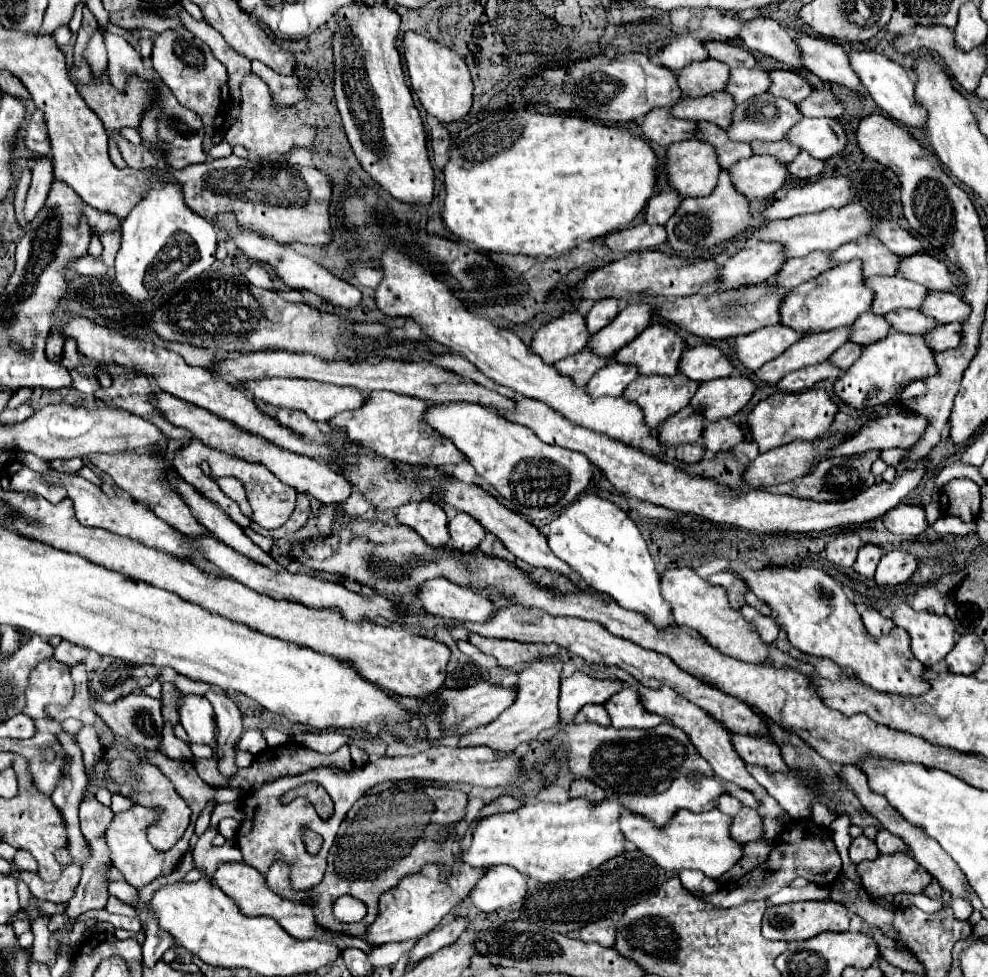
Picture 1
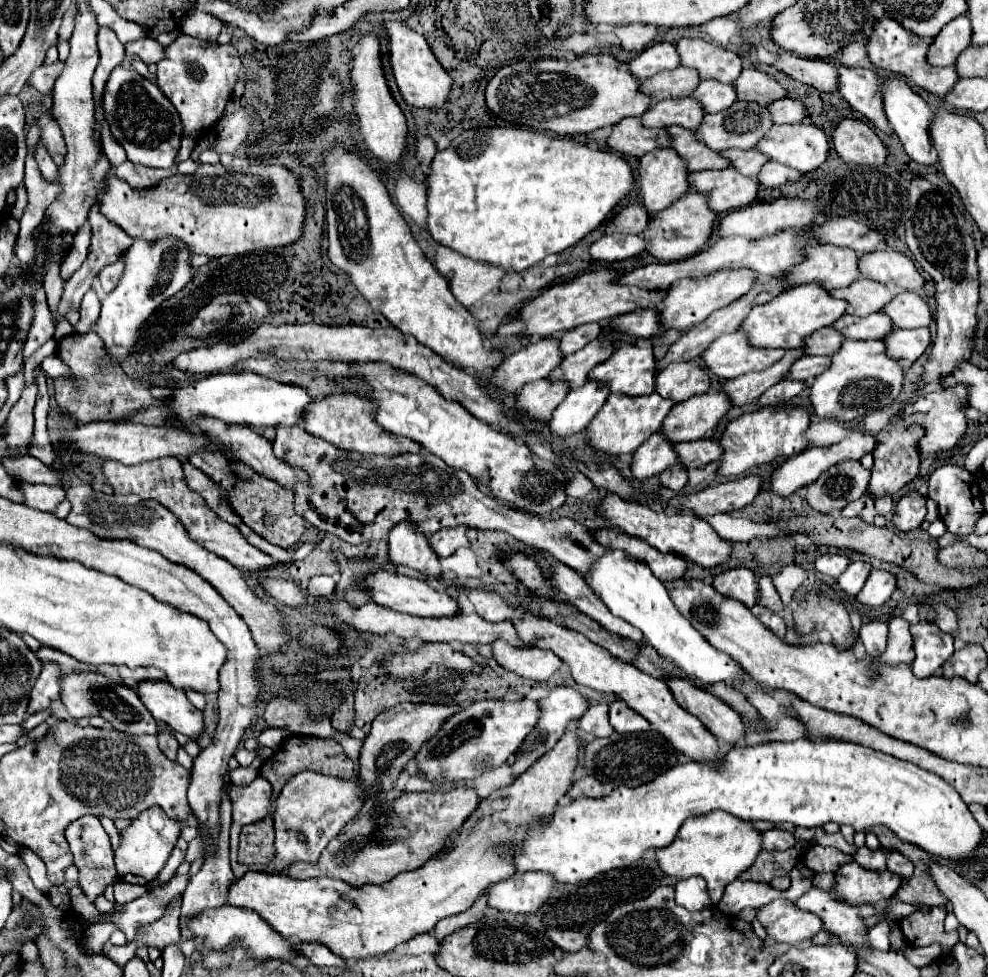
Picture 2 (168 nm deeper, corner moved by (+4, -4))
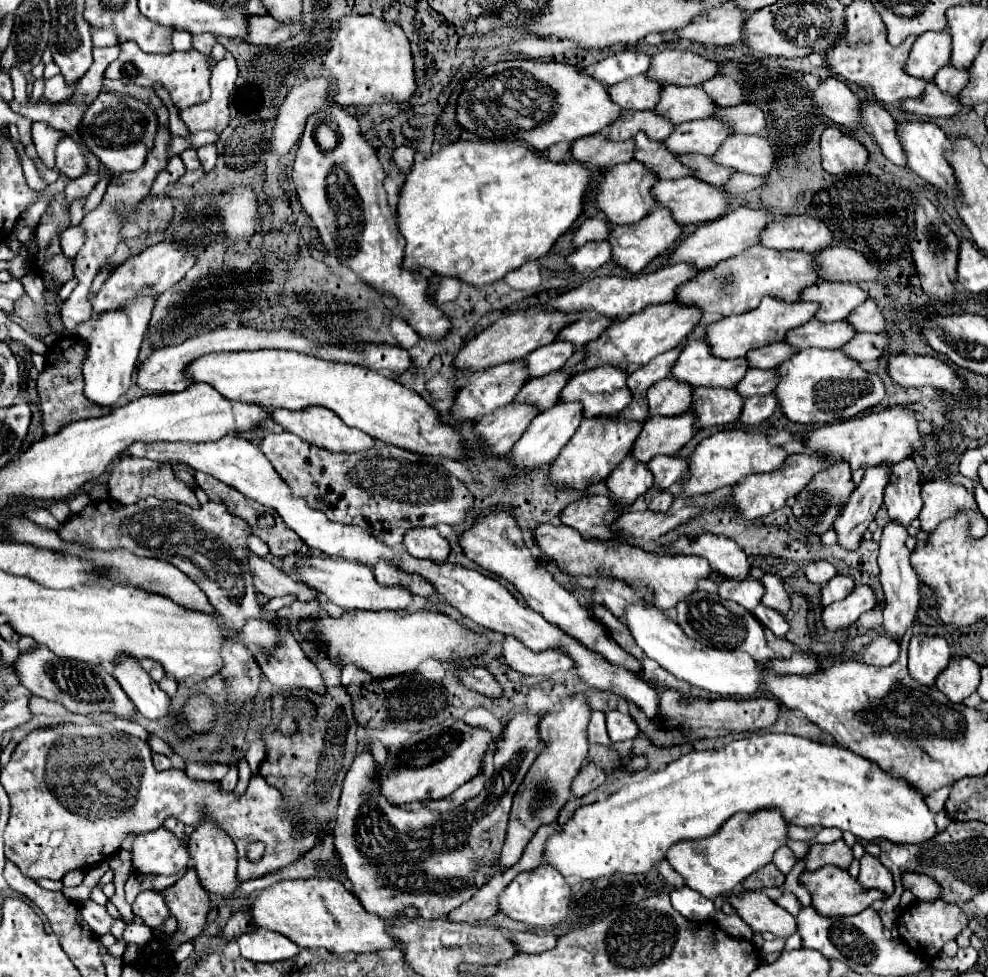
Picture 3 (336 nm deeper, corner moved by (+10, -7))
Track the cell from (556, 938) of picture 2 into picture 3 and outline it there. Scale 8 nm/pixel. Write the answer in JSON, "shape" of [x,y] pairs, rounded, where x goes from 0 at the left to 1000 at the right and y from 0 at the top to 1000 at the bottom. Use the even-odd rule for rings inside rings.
{"shape":[[[525,954],[519,958],[519,962],[521,966],[525,966],[527,974],[533,974],[533,976],[548,976],[552,972],[558,972],[564,966],[564,958],[560,956],[546,958],[541,954]]]}

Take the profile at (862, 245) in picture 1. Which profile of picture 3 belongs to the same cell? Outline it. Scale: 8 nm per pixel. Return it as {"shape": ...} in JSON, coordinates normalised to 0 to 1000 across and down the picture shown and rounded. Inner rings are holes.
{"shape":[[[764,250],[750,262],[728,268],[724,274],[710,278],[705,287],[697,287],[697,291],[691,291],[689,299],[685,301],[685,309],[705,311],[714,319],[728,319],[732,323],[742,323],[766,315],[774,303],[807,309],[811,299],[827,289],[831,289],[831,282],[827,278],[823,260],[780,256],[770,250]]]}

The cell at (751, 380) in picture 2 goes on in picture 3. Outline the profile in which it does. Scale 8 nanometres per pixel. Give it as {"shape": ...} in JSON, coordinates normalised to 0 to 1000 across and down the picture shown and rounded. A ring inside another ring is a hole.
{"shape":[[[701,397],[699,422],[705,424],[705,436],[734,436],[750,426],[754,407],[744,397]]]}

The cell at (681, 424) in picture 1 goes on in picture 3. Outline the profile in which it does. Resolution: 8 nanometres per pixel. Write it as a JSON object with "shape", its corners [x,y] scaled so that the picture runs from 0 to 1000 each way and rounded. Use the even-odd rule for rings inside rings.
{"shape":[[[637,465],[631,471],[631,475],[614,489],[614,497],[616,497],[618,510],[627,518],[635,518],[661,497],[661,485],[655,479],[655,475],[643,471]]]}

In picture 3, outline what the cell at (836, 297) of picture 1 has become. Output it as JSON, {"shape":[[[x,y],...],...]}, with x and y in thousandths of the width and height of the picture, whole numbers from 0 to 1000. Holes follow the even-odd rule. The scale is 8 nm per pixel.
{"shape":[[[772,305],[770,311],[764,317],[758,317],[754,321],[732,325],[716,336],[716,350],[720,354],[720,360],[728,366],[748,366],[754,364],[758,358],[793,350],[797,340],[803,336],[809,336],[811,332],[817,332],[827,321],[829,311],[827,309],[795,309],[786,305]]]}

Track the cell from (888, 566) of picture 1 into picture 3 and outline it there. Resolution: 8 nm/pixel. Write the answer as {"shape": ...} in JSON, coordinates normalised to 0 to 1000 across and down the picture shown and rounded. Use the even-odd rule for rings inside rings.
{"shape":[[[869,598],[857,612],[843,616],[833,624],[833,639],[835,643],[841,643],[841,645],[861,641],[873,626],[886,622],[886,618],[888,618],[888,612],[884,602]]]}

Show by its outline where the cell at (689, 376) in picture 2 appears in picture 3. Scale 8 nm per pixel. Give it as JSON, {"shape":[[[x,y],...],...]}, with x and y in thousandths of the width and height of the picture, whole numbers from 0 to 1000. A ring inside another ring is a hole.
{"shape":[[[677,385],[655,399],[655,409],[659,426],[687,426],[701,414],[701,395]]]}

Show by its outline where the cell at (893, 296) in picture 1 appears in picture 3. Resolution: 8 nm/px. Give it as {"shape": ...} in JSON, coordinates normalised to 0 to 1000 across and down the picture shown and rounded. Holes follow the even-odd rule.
{"shape":[[[829,289],[811,299],[811,307],[829,309],[831,315],[827,319],[829,330],[847,330],[855,328],[869,311],[873,311],[880,301],[865,291],[849,291],[849,289]]]}

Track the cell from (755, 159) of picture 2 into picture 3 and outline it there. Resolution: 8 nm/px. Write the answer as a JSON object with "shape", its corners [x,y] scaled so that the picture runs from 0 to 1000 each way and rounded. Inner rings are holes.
{"shape":[[[691,158],[687,160],[689,166],[693,166],[697,172],[705,174],[705,182],[714,184],[718,188],[724,190],[734,190],[738,186],[738,182],[744,178],[742,172],[734,172],[726,166],[722,166],[718,160],[710,160],[710,158]]]}

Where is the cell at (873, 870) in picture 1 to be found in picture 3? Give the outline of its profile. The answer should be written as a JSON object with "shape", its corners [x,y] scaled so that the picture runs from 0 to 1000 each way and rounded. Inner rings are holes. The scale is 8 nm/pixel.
{"shape":[[[835,886],[827,893],[813,893],[811,903],[821,913],[823,929],[833,933],[833,938],[861,938],[880,929],[886,921],[896,919],[892,911],[869,907],[867,899],[847,886]]]}

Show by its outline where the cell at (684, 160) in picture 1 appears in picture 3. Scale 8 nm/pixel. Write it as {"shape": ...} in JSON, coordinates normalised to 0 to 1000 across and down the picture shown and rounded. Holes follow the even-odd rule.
{"shape":[[[639,164],[633,168],[624,168],[614,174],[610,180],[610,186],[604,192],[604,209],[606,215],[612,219],[616,229],[643,229],[651,221],[657,219],[659,213],[665,211],[665,205],[661,201],[661,190],[665,186],[665,180],[661,174],[657,174],[651,166]]]}

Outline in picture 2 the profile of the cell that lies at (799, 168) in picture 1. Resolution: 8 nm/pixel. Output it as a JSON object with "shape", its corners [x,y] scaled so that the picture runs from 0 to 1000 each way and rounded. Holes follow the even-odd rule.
{"shape":[[[778,165],[776,169],[772,169],[772,173],[768,175],[768,189],[770,191],[788,191],[793,187],[801,187],[801,185],[807,185],[811,181],[811,177],[807,177],[805,173],[801,171],[795,171],[790,167],[782,167]]]}

